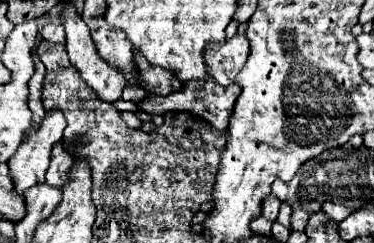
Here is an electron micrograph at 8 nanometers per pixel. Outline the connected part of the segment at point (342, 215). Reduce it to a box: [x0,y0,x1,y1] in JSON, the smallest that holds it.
[322,201,357,223]

